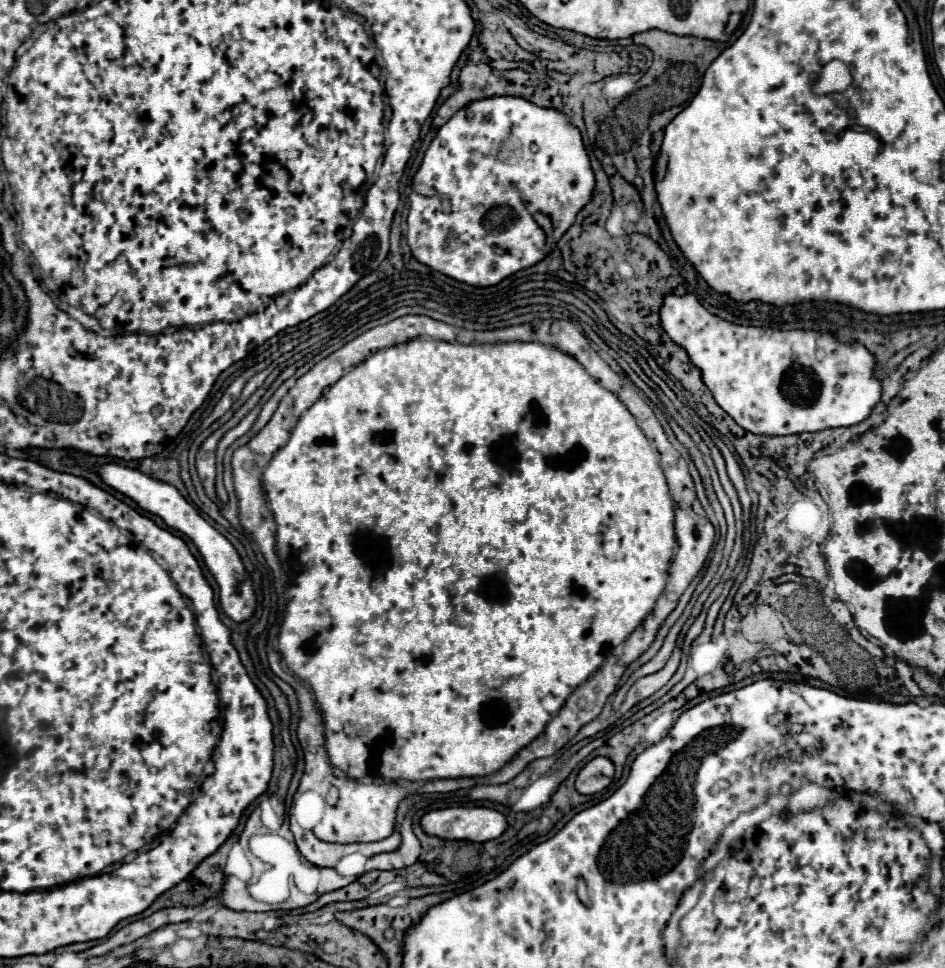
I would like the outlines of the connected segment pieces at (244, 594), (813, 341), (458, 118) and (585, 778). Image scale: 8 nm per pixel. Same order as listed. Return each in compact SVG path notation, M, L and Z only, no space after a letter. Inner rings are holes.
M101 464L101 466L93 466L91 468L95 474L101 476L101 480L111 486L113 490L121 492L123 496L131 498L139 508L159 516L169 528L173 530L179 530L181 534L185 534L187 538L193 540L193 544L197 546L207 570L213 574L213 578L217 580L219 584L219 604L223 608L223 612L235 620L235 622L241 622L245 618L249 618L255 610L255 594L253 594L253 588L251 588L251 580L243 568L243 562L237 554L237 550L233 548L233 544L221 536L199 512L193 504L189 504L175 486L167 484L167 482L159 482L139 470L133 470L133 468L127 468L127 466L121 466L121 464Z
M667 292L659 308L659 318L661 328L667 332L671 342L681 346L687 352L691 364L701 370L701 378L711 390L715 402L747 432L759 436L789 436L799 432L821 432L827 428L841 426L847 428L863 422L871 414L873 406L881 400L881 380L875 376L877 360L861 342L839 342L833 332L817 334L809 330L775 330L769 326L733 324L707 312L693 294L675 296L673 292ZM795 362L801 362L803 368L811 370L819 378L819 390L811 404L799 404L785 398L783 378Z
M513 96L485 98L461 108L439 128L423 156L417 178L447 198L449 212L441 208L437 198L411 194L407 244L413 256L445 276L479 288L495 286L517 270L543 260L547 256L547 234L545 226L539 224L541 216L549 220L553 234L563 234L573 224L577 212L591 200L595 186L595 176L579 130L561 112L539 108Z
M597 756L591 762L587 762L575 780L575 790L579 794L595 794L603 788L607 788L613 780L613 762L609 758Z

